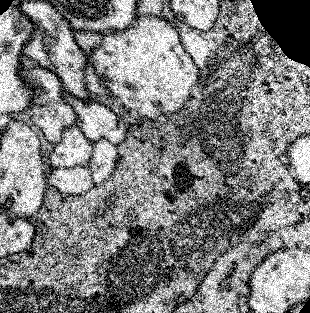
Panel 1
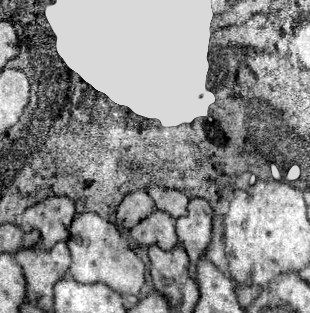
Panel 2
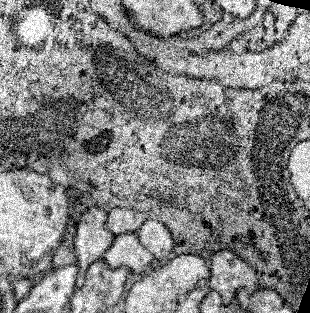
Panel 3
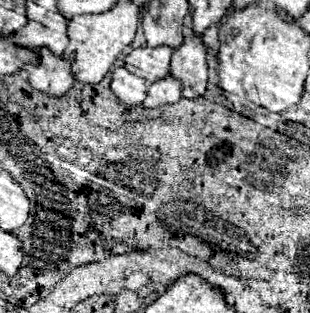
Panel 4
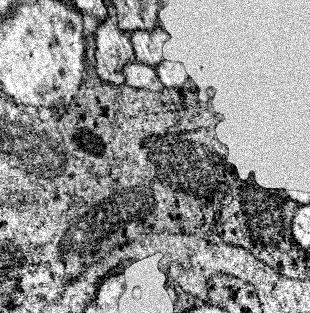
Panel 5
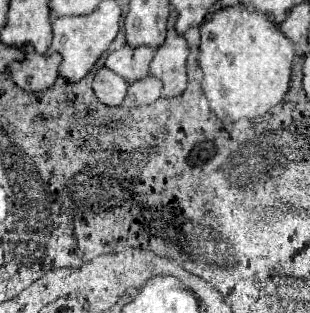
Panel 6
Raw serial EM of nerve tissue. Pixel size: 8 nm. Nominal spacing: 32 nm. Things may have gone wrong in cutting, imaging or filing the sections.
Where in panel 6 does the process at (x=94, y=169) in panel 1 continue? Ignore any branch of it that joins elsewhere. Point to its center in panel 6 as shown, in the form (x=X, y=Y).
(x=146, y=92)

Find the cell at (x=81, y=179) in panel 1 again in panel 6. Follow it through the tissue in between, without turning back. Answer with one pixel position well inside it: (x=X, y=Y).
(x=109, y=90)

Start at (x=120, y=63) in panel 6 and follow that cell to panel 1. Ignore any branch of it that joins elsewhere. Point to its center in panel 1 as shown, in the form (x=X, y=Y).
(x=74, y=151)

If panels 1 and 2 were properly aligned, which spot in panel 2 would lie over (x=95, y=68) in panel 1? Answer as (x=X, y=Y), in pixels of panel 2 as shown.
(x=231, y=266)

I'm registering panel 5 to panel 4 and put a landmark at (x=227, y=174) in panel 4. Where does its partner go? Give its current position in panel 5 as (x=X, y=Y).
(x=84, y=166)

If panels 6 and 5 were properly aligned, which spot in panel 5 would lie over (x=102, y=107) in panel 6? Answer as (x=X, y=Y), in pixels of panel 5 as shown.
(x=182, y=86)

